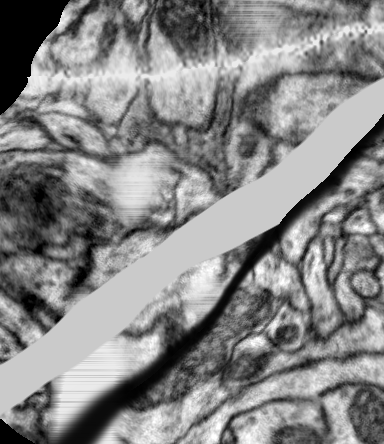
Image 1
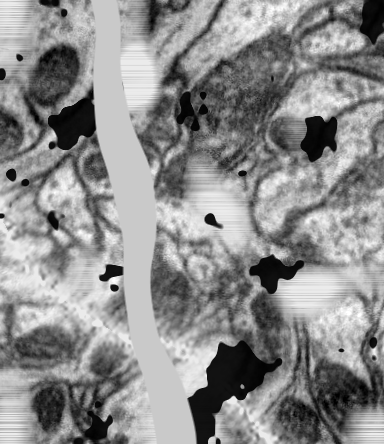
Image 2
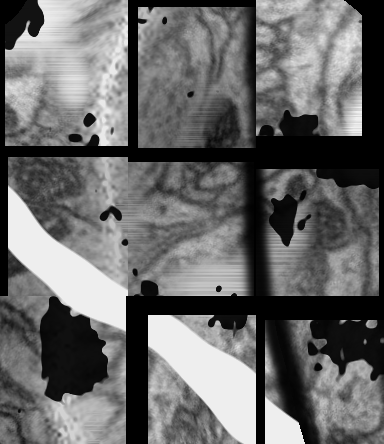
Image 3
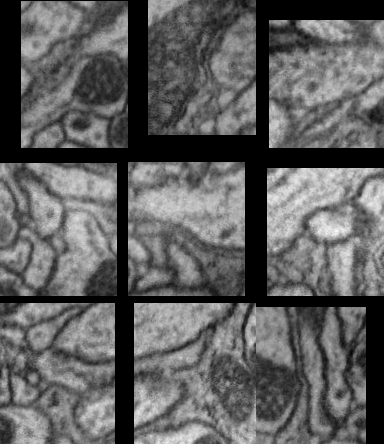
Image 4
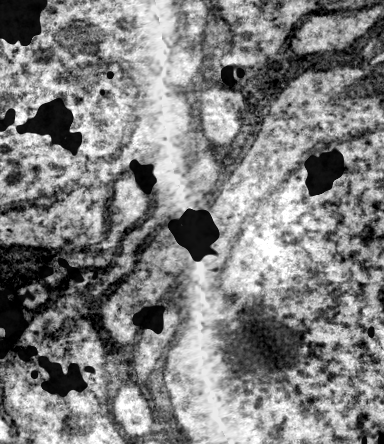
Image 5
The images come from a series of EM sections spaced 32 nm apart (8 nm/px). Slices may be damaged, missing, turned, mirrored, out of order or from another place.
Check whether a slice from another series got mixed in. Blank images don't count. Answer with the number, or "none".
5

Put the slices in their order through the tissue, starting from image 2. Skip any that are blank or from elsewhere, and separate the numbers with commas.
2, 1, 3, 4

